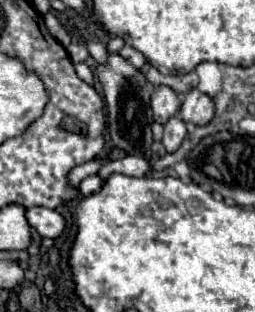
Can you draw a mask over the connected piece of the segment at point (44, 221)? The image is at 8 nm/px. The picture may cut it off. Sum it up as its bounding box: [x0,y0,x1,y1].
[26,206,64,238]

